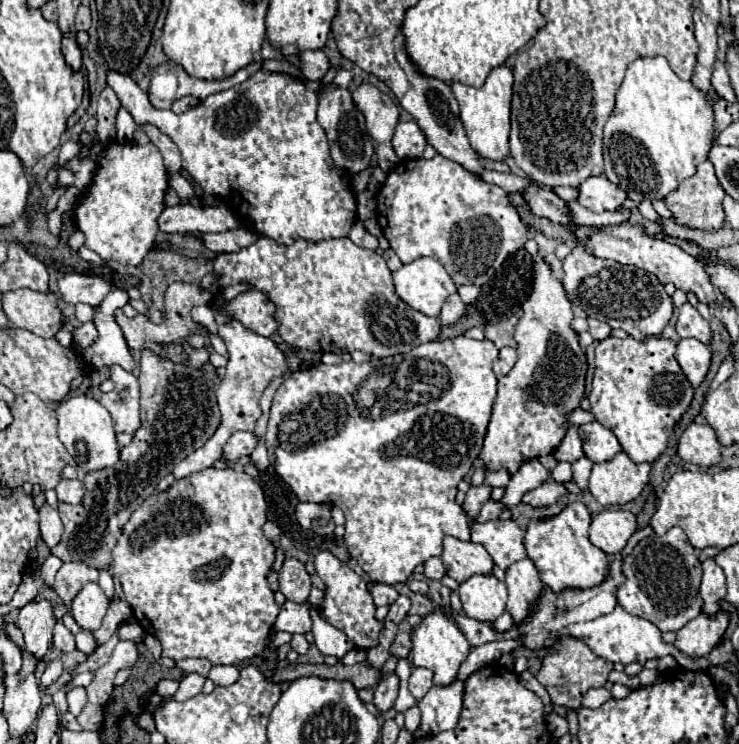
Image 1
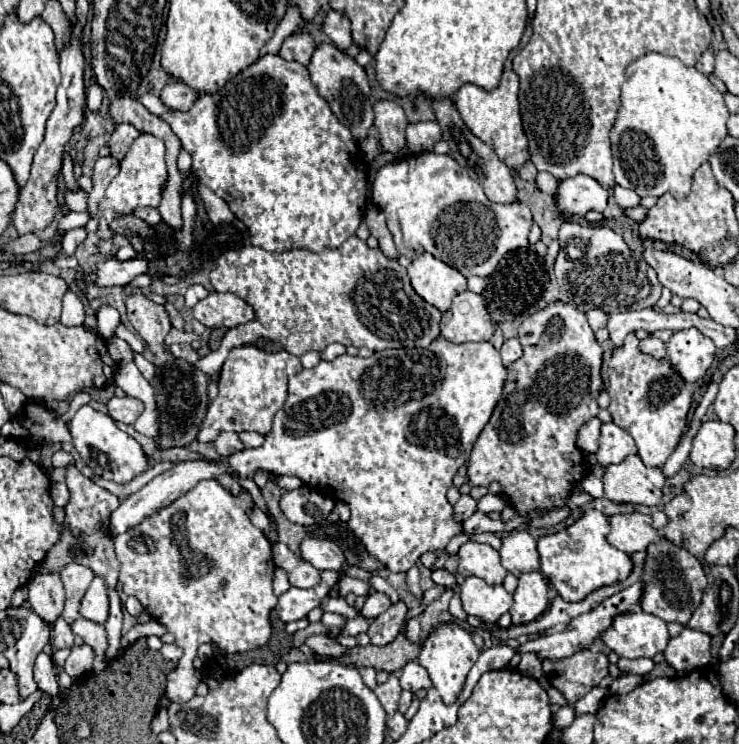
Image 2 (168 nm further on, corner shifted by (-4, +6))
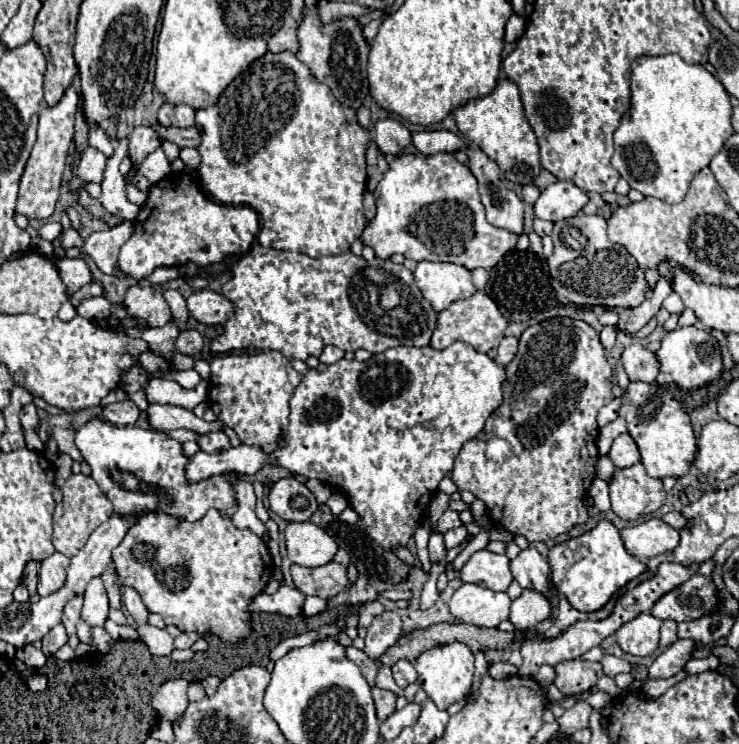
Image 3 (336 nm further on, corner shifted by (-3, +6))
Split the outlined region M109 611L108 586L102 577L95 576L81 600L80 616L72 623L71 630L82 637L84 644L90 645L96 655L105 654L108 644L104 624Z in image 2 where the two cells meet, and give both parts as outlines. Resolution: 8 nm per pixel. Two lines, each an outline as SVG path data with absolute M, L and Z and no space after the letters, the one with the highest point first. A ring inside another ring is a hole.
M95 576L81 600L80 616L82 619L104 625L108 619L109 611L108 586L102 577Z
M81 616L77 618L71 625L71 630L76 636L82 637L84 644L90 645L95 650L96 655L105 654L107 647L107 635L104 625L82 619Z

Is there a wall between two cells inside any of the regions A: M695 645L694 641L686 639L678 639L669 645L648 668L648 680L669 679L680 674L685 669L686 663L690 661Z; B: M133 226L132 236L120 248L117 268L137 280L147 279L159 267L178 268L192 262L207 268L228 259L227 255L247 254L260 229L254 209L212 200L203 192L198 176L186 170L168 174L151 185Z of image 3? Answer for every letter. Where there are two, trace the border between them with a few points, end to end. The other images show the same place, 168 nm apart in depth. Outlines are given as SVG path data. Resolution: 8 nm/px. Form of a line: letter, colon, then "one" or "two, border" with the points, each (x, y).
A: one
B: one

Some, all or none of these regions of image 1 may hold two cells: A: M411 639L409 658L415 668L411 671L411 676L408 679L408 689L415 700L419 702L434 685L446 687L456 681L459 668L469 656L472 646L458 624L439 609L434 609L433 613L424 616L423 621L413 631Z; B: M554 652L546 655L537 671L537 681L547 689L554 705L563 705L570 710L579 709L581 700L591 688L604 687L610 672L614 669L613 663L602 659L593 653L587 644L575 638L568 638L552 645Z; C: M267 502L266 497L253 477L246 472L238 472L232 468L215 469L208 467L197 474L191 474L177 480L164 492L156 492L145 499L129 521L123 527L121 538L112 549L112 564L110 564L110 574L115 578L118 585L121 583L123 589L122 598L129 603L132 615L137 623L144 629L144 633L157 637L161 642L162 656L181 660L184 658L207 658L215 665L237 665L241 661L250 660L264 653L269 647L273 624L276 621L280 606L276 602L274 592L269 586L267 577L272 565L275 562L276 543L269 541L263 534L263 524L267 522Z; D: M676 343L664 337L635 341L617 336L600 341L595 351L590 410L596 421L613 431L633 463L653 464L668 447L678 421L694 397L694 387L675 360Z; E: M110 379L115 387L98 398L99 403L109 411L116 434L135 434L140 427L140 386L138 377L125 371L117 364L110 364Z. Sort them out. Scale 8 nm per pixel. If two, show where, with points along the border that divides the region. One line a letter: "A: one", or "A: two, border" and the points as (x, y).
A: two, border (415, 667), (427, 668), (432, 673), (432, 682), (434, 684)
B: one
C: one
D: one
E: one

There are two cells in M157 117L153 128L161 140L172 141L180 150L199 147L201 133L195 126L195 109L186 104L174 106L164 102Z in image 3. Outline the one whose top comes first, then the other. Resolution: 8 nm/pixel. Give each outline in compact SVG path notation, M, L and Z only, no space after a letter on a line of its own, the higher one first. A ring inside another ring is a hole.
M164 102L157 117L157 122L164 127L184 129L195 126L195 109L186 104L174 106Z
M158 122L153 125L161 140L172 141L172 144L178 145L181 149L198 148L201 142L201 133L196 126L184 129L174 127L164 127Z

